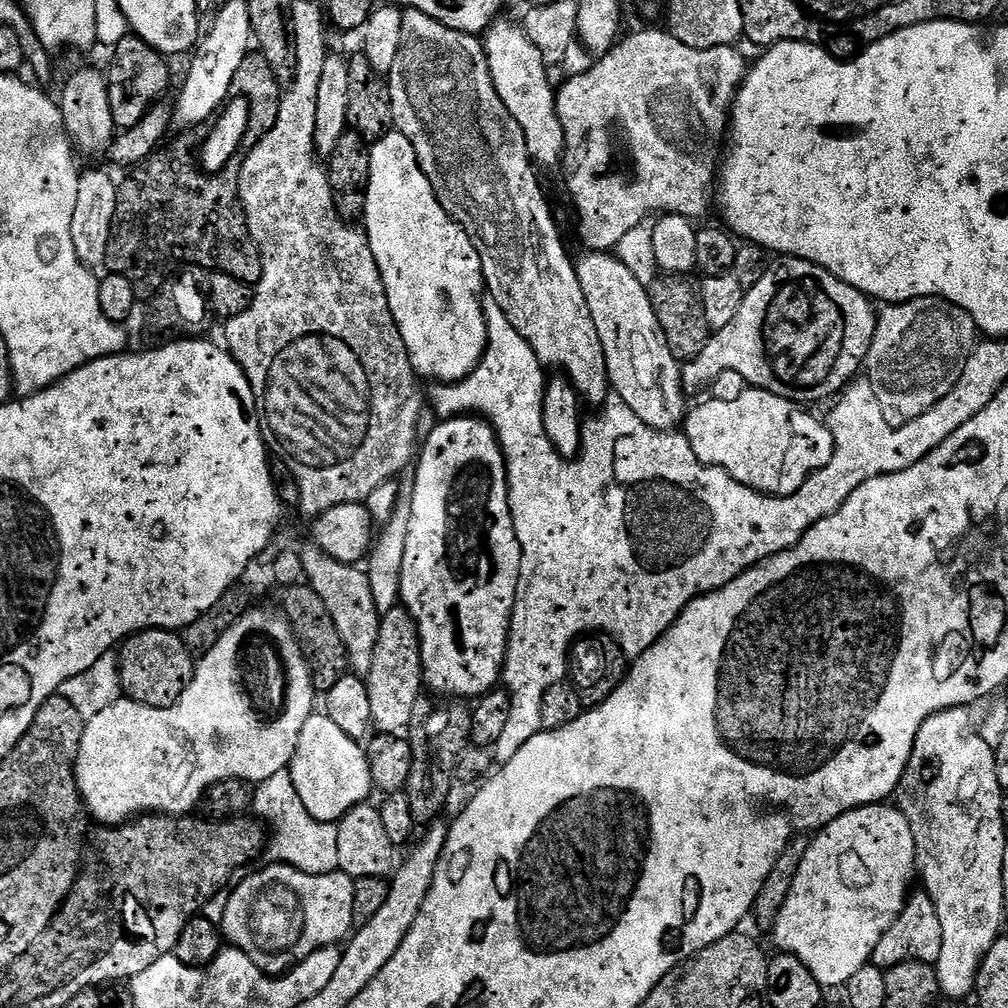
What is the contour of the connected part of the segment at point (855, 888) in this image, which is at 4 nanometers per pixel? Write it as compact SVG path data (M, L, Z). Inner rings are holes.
M881 802L879 804L867 804L861 808L844 812L838 819L830 822L825 828L820 829L811 837L806 854L798 866L794 886L790 886L790 894L770 928L773 938L776 939L777 946L780 947L777 949L781 953L798 957L810 970L810 974L814 974L814 978L821 988L825 990L831 990L831 988L843 989L848 980L854 978L854 974L858 974L858 970L862 970L862 966L870 963L874 954L874 946L878 946L878 942L882 942L882 934L886 934L886 930L890 930L890 926L899 918L900 912L904 908L904 903L909 898L910 889L913 887L913 885L911 886L912 879L915 881L917 876L916 843L914 842L912 827L908 819L900 813L899 808L891 803Z

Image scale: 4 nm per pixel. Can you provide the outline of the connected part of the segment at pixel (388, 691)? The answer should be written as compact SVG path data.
M403 606L381 615L378 642L374 645L374 662L370 662L366 683L373 729L380 734L403 733L412 721L414 706L421 700L425 687L424 668L420 665L420 642L413 621Z

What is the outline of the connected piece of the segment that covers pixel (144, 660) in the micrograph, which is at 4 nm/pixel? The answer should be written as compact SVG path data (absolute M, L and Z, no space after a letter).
M149 628L146 632L137 632L128 637L127 640L123 641L122 647L118 652L118 659L120 661L120 687L125 697L137 700L140 704L146 706L154 706L155 708L168 708L174 702L178 702L178 698L184 693L184 686L191 682L192 673L194 671L194 656L193 653L188 651L186 645L184 645L183 639L175 631L165 630L162 628Z

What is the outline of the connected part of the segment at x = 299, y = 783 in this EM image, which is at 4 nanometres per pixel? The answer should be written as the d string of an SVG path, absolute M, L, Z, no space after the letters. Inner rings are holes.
M327 714L306 718L302 734L298 734L290 771L302 806L306 806L314 818L327 824L336 824L353 806L365 803L371 797L368 795L374 792L367 751L357 741L342 734Z

